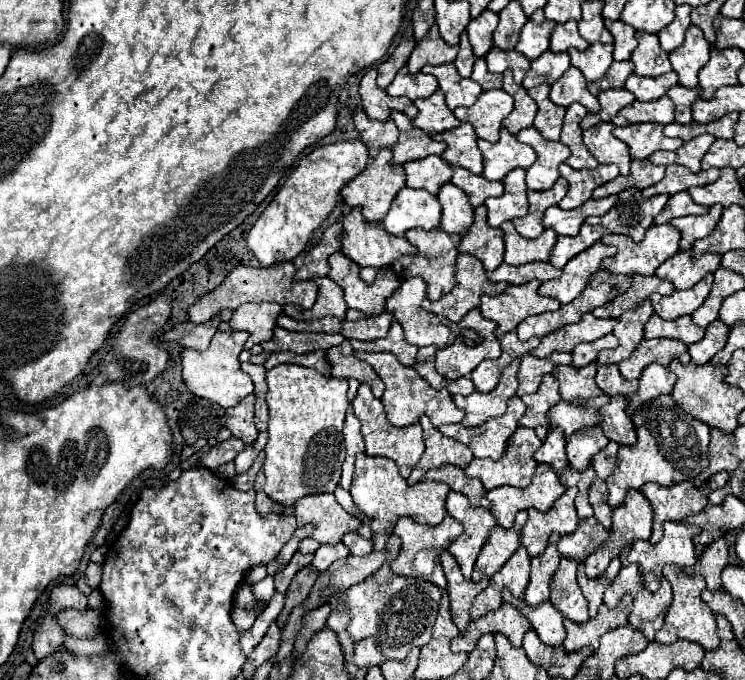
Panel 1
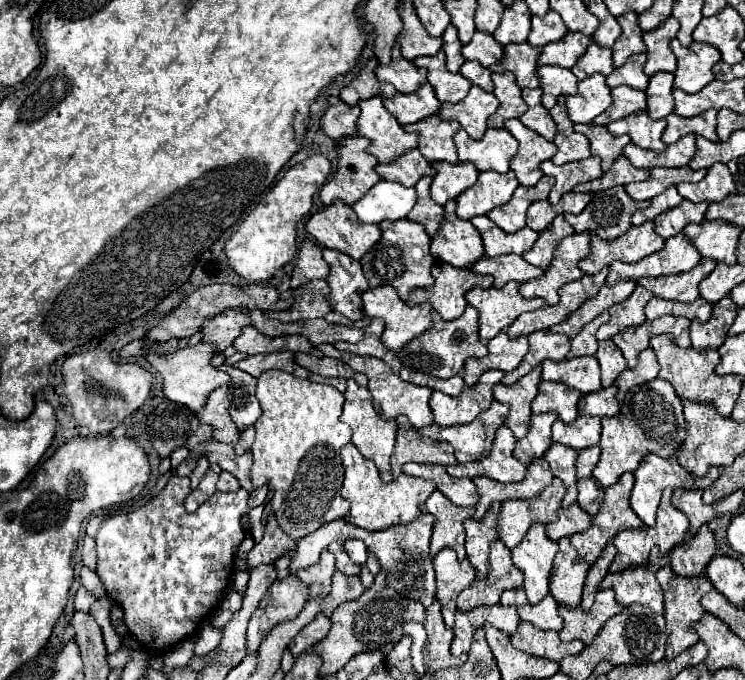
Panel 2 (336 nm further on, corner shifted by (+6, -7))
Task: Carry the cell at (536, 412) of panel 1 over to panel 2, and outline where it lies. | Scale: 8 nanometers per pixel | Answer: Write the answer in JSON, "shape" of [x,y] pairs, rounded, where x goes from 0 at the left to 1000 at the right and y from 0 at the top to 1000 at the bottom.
{"shape":[[[719,540],[717,546],[711,546],[685,569],[677,569],[674,563],[663,569],[663,587],[685,599],[685,607],[677,616],[677,625],[687,631],[693,646],[701,646],[711,634],[711,610],[714,610],[711,593],[719,584],[725,560],[728,560],[725,540]]]}

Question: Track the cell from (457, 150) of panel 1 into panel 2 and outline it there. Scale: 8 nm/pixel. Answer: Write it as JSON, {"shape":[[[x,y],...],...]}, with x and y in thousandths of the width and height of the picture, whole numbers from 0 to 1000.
{"shape":[[[591,172],[566,175],[553,184],[542,184],[542,193],[558,193],[564,199],[561,222],[577,237],[599,237],[599,240],[615,240],[615,225],[609,213],[609,199],[617,190],[617,181],[612,178],[593,178]]]}

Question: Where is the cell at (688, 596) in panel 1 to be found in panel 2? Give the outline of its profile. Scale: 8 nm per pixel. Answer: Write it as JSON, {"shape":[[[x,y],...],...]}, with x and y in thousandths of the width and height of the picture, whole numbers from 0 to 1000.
{"shape":[[[891,831],[881,840],[881,851],[891,869],[891,907],[894,907],[894,934],[897,934],[897,946],[894,946],[894,969],[907,966],[910,960],[915,960],[918,954],[929,951],[932,946],[937,946],[937,934],[932,928],[932,916],[937,916],[945,904],[945,896],[940,890],[940,881],[956,866],[956,857],[948,846],[942,849],[913,849],[907,846],[899,831]]]}

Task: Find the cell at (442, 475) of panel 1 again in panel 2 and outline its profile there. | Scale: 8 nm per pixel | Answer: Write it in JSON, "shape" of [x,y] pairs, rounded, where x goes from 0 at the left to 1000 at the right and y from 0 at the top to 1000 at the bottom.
{"shape":[[[548,681],[545,687],[540,687],[545,699],[550,701],[566,701],[566,704],[577,704],[585,710],[588,722],[593,728],[599,728],[604,737],[609,737],[617,746],[636,746],[642,740],[642,728],[639,728],[639,716],[634,704],[609,704],[599,696],[599,690],[593,684],[558,684],[558,681]]]}

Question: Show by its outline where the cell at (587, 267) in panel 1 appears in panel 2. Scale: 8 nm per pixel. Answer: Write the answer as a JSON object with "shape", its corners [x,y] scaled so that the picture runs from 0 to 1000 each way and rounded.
{"shape":[[[776,343],[757,351],[744,372],[744,387],[733,396],[725,410],[714,410],[711,416],[698,419],[698,434],[706,440],[728,437],[736,449],[749,446],[749,425],[760,416],[781,410],[781,399],[776,384],[792,375],[792,343]]]}

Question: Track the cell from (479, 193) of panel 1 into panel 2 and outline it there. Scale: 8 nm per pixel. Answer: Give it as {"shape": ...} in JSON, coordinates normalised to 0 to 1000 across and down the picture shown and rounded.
{"shape":[[[583,240],[580,246],[585,249],[585,257],[577,275],[577,287],[591,301],[612,293],[642,266],[642,249],[634,240]]]}

